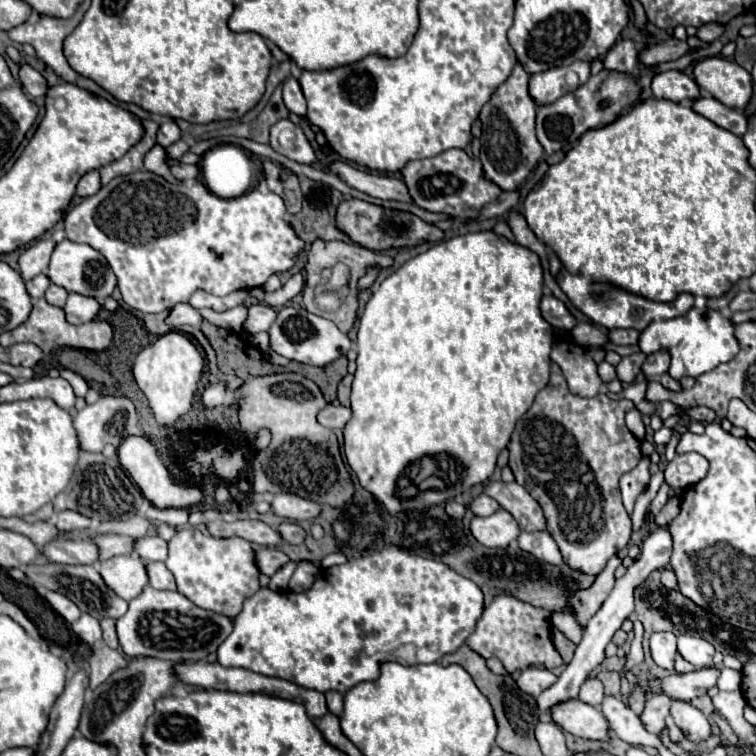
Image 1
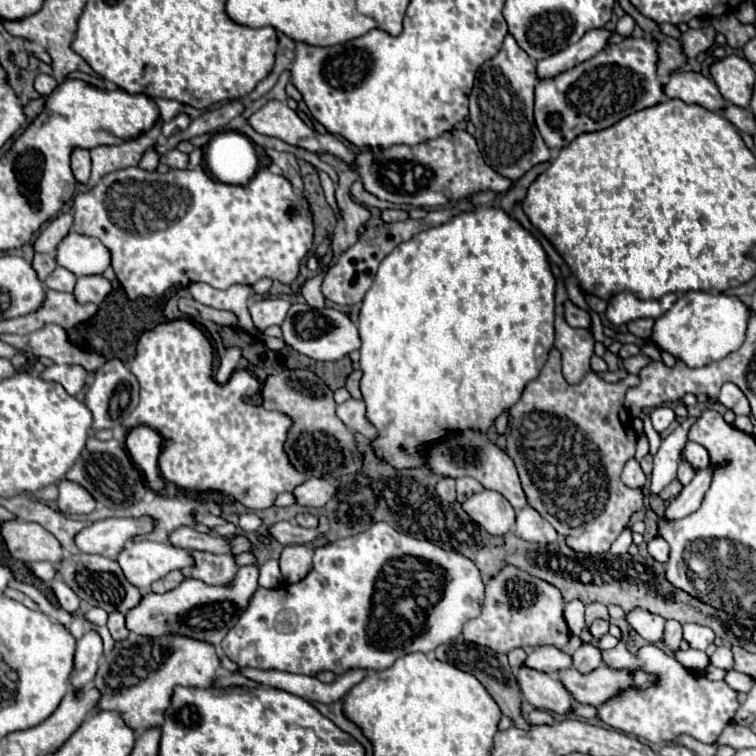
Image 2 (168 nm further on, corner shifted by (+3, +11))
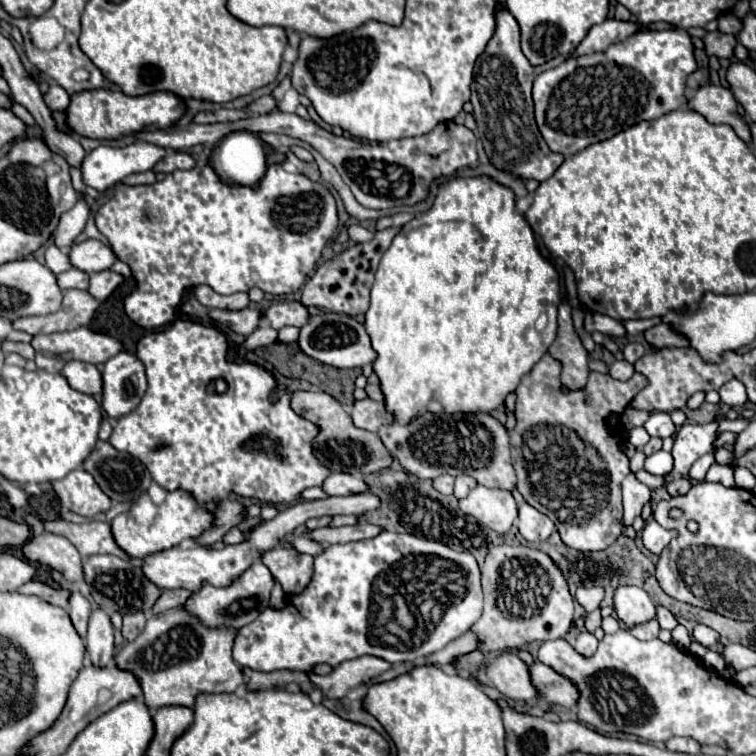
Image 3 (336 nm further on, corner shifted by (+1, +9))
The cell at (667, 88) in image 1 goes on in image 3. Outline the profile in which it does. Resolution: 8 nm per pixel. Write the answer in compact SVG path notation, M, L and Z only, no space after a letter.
M701 85L691 99L687 99L687 107L691 111L701 113L709 123L725 123L735 129L735 133L751 143L751 133L747 121L739 117L739 107L733 93L721 85Z

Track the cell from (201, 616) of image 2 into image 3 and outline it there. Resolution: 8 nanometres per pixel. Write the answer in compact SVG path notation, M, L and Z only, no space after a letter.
M255 561L239 577L235 577L231 581L231 585L227 585L227 587L213 587L211 583L203 583L199 591L191 593L191 597L185 601L183 609L187 613L191 613L193 617L197 617L209 629L217 629L217 627L239 629L245 623L251 623L269 605L273 581L275 579L273 579L271 571L261 561Z

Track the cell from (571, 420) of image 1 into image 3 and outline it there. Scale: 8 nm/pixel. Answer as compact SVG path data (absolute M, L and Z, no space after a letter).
M549 353L533 367L517 387L517 425L511 431L511 459L517 471L517 491L523 499L553 519L561 541L577 551L603 551L617 541L621 535L621 481L629 473L629 459L623 453L623 435L609 425L611 415L621 415L629 401L647 385L641 373L635 373L629 381L617 381L611 375L601 375L591 371L589 381L583 391L565 391L561 381L561 363Z

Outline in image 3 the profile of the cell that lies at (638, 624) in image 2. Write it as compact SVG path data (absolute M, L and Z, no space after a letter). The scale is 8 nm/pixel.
M619 587L615 591L615 613L625 623L627 629L643 625L657 617L655 603L639 587Z

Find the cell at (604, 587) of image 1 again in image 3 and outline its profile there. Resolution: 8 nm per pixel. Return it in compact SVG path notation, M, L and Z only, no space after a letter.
M629 473L623 479L623 507L625 507L625 517L623 517L623 533L627 527L633 523L635 517L641 515L641 509L645 503L651 501L651 489L643 485L635 473Z

